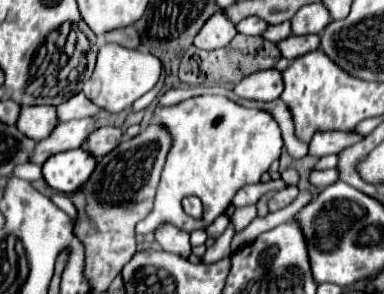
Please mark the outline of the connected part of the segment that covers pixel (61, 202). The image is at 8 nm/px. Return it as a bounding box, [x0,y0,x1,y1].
[51,194,77,221]

